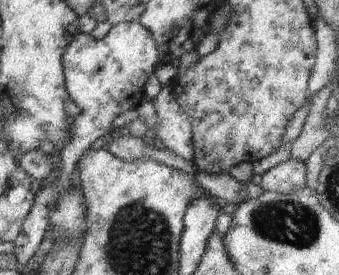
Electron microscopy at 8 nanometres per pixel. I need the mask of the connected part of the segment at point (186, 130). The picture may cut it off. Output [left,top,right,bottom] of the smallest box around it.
[153,87,194,160]

